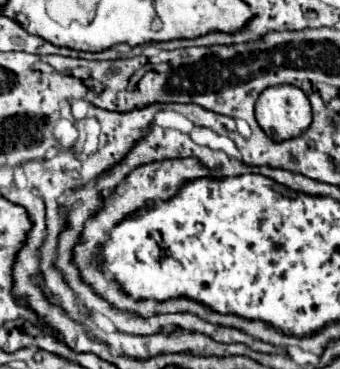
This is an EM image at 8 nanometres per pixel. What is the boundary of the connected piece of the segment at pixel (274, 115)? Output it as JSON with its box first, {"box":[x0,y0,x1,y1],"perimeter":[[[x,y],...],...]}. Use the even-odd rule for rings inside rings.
{"box":[256,86,312,142],"perimeter":[[[296,86],[266,88],[256,102],[256,120],[274,142],[292,140],[302,136],[312,122],[310,102]]]}

